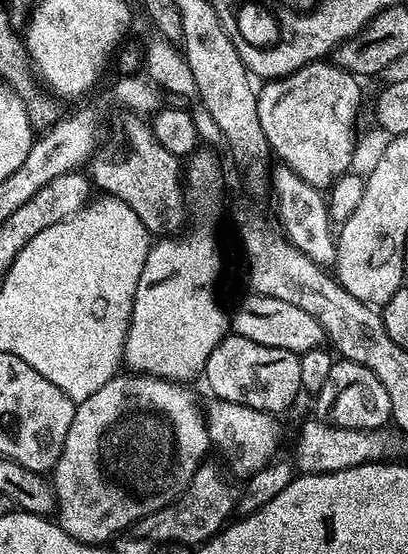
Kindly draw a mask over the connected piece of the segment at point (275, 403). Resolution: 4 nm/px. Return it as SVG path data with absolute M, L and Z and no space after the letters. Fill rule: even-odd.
M228 334L224 339L211 349L211 357L207 357L207 365L203 372L203 379L209 382L213 399L235 401L247 405L251 409L278 413L285 411L297 399L297 394L302 394L301 378L299 377L300 355L291 353L287 349L271 349L271 345L259 345L259 341L247 341L242 335Z

